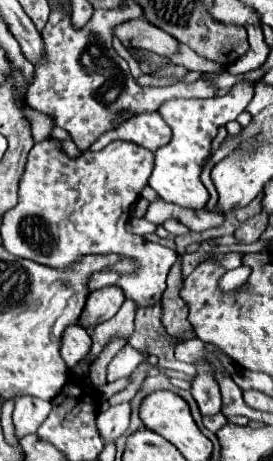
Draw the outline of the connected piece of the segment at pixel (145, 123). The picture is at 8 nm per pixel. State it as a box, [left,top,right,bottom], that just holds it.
[92,112,170,152]

